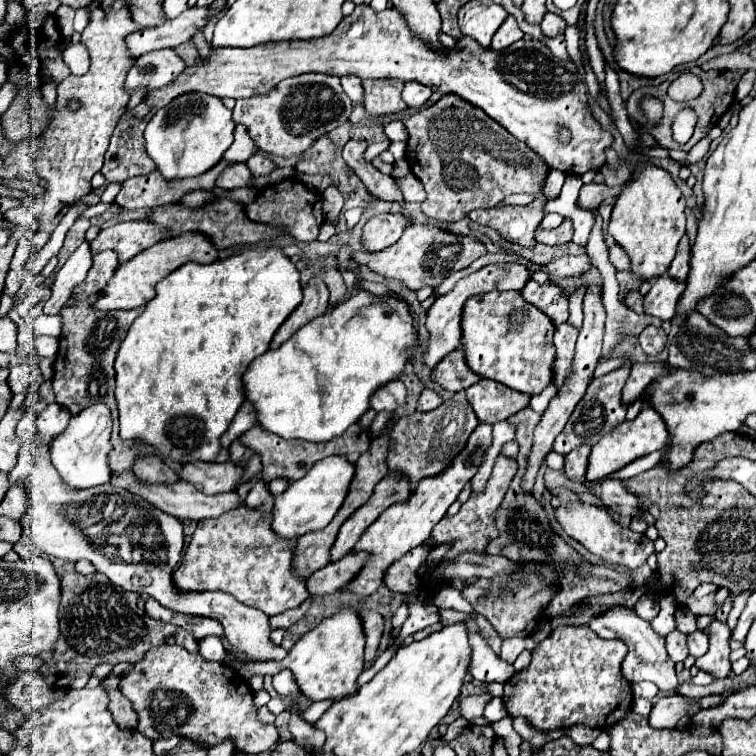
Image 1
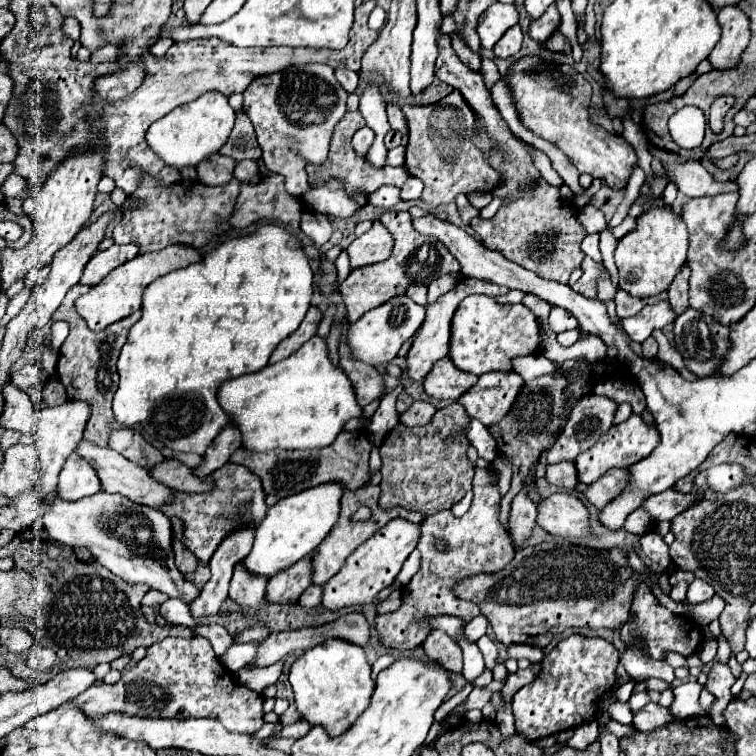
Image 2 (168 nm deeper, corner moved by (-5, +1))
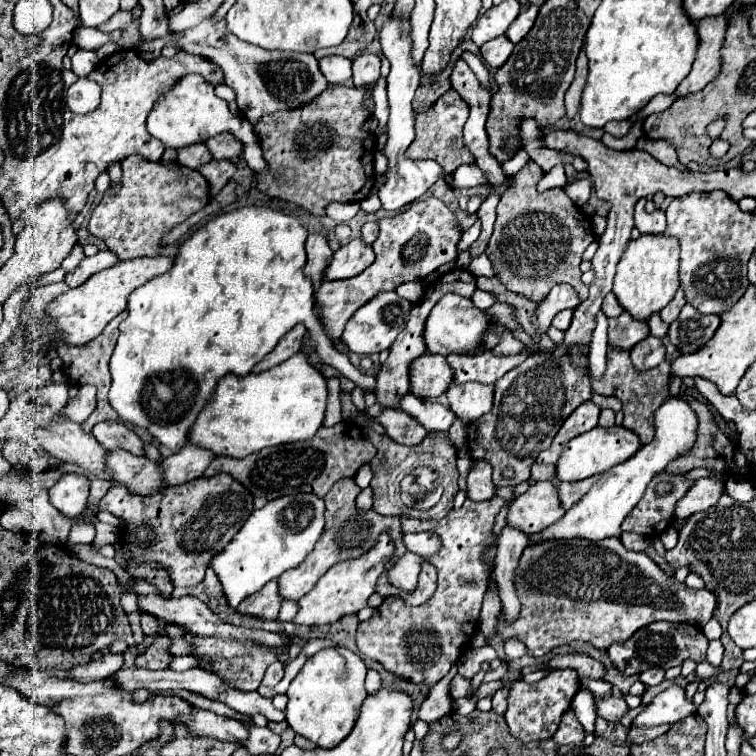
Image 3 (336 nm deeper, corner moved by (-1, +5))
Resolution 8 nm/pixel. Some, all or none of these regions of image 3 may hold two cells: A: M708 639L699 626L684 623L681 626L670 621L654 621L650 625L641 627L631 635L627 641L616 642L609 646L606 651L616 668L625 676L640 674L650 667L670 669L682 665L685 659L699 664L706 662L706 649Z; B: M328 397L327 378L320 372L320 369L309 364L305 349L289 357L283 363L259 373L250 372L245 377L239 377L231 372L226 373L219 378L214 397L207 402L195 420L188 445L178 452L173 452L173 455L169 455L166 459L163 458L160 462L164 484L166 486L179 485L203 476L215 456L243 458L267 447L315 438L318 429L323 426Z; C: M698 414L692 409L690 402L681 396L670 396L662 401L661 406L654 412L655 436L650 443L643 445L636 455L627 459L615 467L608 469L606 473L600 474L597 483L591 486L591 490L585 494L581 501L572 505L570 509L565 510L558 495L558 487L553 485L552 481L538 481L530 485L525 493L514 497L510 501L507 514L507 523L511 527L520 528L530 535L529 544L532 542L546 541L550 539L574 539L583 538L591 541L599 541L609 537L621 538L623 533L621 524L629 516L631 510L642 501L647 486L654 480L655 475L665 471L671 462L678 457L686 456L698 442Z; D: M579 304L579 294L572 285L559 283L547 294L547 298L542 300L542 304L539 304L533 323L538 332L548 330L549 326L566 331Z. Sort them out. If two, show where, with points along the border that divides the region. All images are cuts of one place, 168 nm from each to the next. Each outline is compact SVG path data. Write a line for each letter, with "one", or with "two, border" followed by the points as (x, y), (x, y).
A: one
B: two, border (190, 442), (208, 448), (215, 455)
C: two, border (566, 510), (560, 518), (547, 528), (530, 536)
D: two, border (573, 310), (571, 308), (560, 310), (552, 318), (552, 325)

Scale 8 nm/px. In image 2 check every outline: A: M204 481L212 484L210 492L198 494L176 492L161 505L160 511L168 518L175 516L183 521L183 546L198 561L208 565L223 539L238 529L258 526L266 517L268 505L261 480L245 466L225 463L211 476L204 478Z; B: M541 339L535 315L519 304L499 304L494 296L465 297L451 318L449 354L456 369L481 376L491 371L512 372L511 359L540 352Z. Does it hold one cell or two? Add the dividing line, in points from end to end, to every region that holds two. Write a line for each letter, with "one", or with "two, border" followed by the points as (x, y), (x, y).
A: one
B: one

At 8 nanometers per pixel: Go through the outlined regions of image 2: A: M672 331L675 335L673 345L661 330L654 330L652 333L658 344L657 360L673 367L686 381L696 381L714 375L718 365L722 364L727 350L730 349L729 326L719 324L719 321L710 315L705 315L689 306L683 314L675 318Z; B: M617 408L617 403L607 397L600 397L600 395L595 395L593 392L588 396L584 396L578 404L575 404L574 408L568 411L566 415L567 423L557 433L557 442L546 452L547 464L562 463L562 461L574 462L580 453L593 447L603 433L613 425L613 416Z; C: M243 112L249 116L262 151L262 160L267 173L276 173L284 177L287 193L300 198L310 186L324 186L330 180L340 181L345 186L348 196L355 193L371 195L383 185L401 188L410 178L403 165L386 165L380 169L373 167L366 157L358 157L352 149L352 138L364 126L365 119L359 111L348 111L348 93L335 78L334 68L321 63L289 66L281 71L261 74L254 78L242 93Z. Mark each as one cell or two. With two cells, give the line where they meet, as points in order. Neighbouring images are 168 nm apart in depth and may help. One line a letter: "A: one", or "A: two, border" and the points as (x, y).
A: two, border (673, 345), (682, 357), (685, 366), (700, 377)
B: one
C: two, border (347, 110), (332, 129), (326, 158), (319, 163), (308, 162), (305, 165), (309, 186)

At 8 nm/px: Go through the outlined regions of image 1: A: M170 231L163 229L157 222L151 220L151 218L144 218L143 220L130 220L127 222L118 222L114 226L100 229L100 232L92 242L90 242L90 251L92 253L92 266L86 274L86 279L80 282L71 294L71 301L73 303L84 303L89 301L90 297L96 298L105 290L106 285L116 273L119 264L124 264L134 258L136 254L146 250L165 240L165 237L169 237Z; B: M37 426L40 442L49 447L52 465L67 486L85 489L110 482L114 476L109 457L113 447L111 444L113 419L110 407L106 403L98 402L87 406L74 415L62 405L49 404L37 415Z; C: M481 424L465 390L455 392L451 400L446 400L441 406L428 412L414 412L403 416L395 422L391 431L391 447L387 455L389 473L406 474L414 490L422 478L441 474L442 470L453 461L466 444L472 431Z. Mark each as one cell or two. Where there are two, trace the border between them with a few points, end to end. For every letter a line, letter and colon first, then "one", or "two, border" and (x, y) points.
A: two, border (93, 255), (108, 248), (112, 249), (119, 263)
B: two, border (71, 415), (67, 425), (49, 445)
C: one

